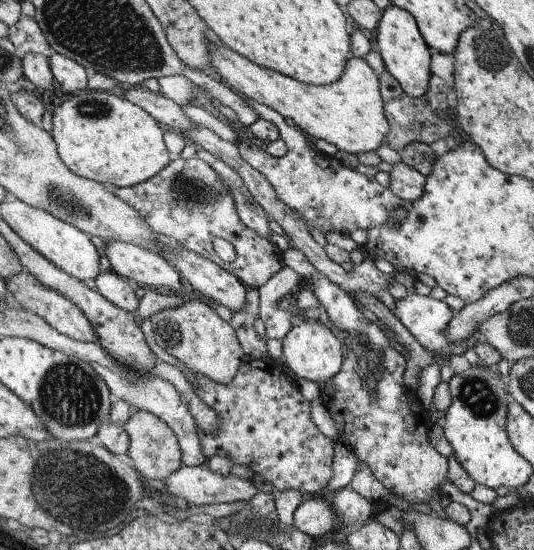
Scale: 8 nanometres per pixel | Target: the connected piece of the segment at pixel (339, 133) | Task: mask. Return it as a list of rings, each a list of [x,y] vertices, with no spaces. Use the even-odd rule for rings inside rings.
[[[215,37],[208,42],[208,53],[214,73],[233,92],[266,104],[283,118],[291,118],[310,139],[325,139],[335,144],[338,150],[356,155],[376,151],[385,143],[390,126],[384,113],[378,75],[364,58],[351,56],[340,79],[327,85],[311,85],[259,66]]]

